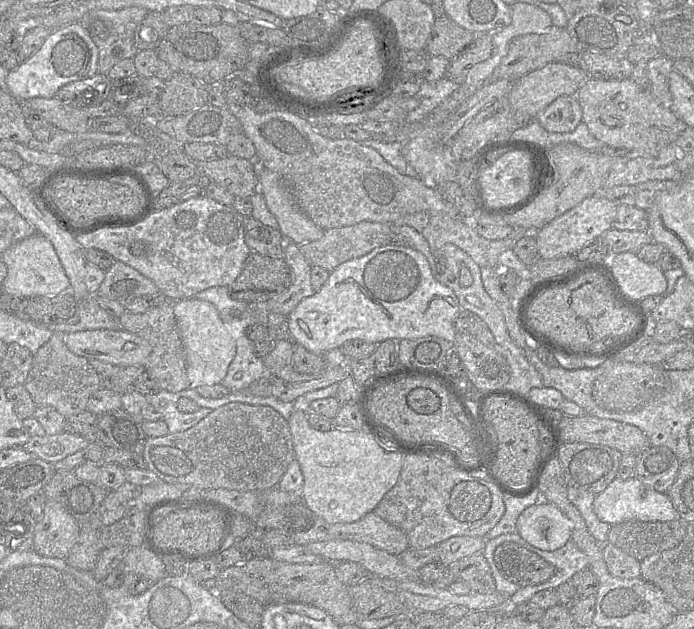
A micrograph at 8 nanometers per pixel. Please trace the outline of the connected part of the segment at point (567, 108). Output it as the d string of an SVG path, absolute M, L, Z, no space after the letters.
M560 96L540 111L535 120L548 132L574 131L582 122L582 109L575 96Z

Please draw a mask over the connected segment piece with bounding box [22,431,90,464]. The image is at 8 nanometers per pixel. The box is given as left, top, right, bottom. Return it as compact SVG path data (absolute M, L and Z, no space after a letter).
M63 431L55 435L32 436L22 448L34 457L54 464L85 448L89 443L72 431Z

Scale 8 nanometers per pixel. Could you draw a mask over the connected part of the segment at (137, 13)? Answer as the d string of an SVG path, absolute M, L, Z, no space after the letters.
M128 7L117 11L96 9L86 13L79 21L89 32L99 50L99 73L107 75L109 70L122 59L133 59L138 50L135 33L148 11L141 7Z

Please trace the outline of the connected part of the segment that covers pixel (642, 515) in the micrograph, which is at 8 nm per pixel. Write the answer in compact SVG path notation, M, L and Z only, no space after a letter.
M636 477L626 480L615 478L602 493L595 496L593 511L600 521L610 526L626 521L672 522L678 519L668 495L655 491Z

